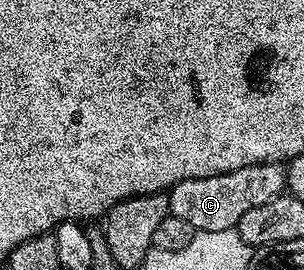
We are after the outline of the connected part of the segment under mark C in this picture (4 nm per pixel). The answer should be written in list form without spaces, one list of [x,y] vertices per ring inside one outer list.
[[[253,164],[240,170],[216,174],[212,178],[188,178],[188,182],[180,182],[168,192],[170,215],[191,224],[195,232],[237,229],[240,218],[244,218],[248,210],[254,209],[255,206],[264,206],[264,202],[272,202],[272,198],[283,195],[286,191],[286,168],[282,164]]]

